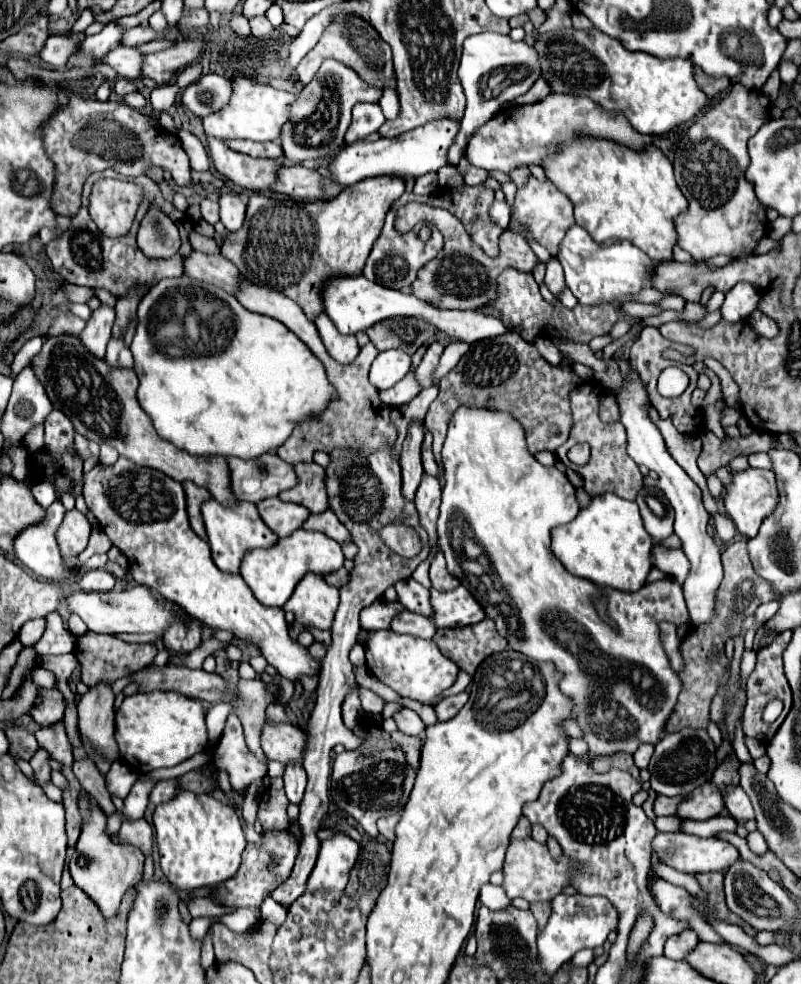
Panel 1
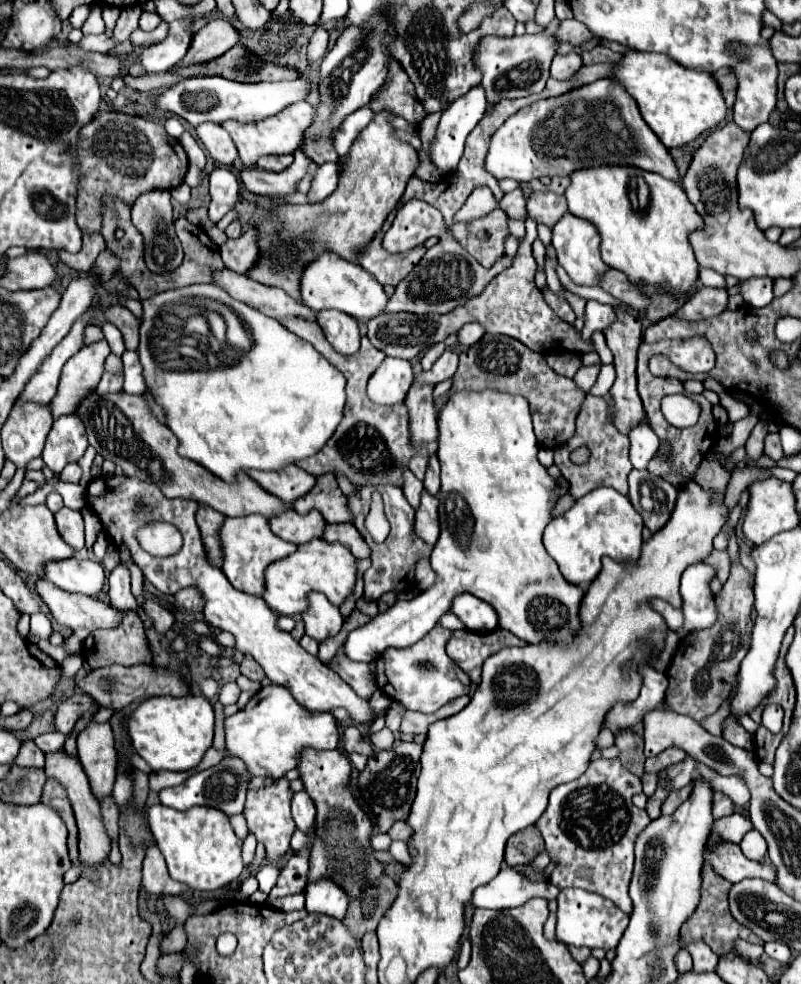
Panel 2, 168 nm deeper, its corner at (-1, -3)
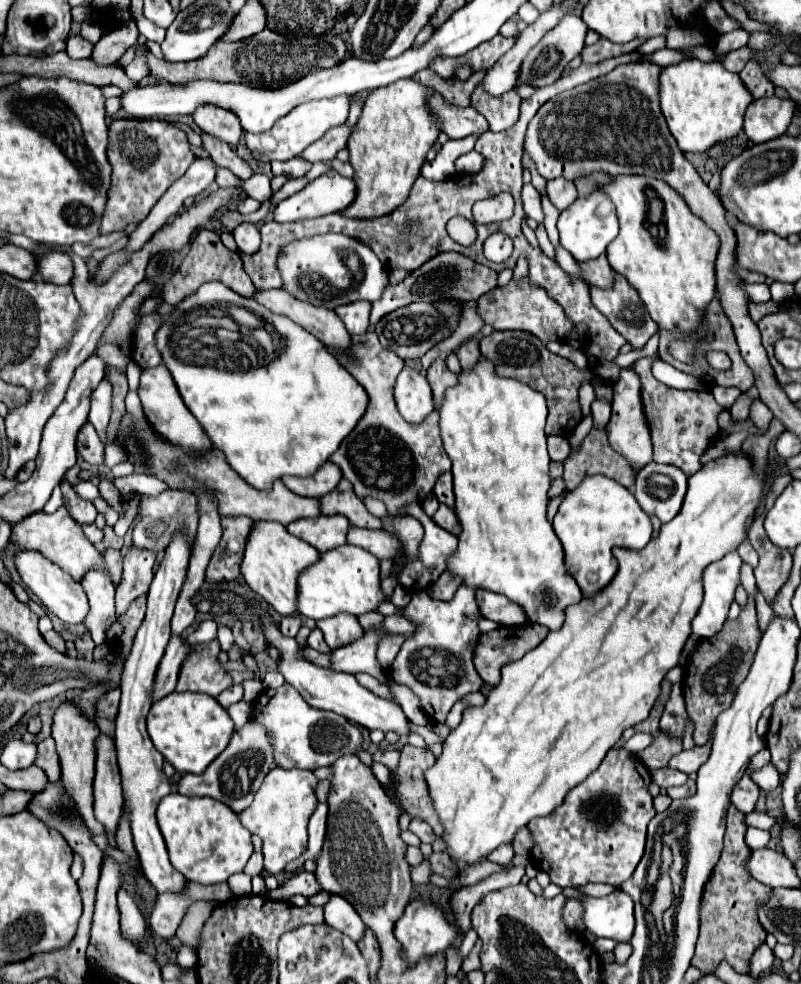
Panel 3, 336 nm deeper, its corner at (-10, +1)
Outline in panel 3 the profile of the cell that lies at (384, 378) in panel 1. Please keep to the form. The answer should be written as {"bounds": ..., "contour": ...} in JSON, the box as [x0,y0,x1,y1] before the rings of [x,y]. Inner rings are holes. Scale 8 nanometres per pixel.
{"bounds":[394,366,434,424],"contour":[[[404,366],[404,370],[398,374],[394,386],[394,398],[396,398],[398,412],[408,422],[418,424],[434,410],[432,392],[426,378],[410,366]]]}

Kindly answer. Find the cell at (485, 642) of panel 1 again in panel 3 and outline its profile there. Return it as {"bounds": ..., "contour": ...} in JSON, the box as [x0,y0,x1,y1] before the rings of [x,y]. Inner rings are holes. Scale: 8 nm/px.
{"bounds":[474,626,548,686],"contour":[[[500,626],[492,632],[480,634],[474,646],[474,666],[480,678],[496,686],[500,682],[500,668],[512,660],[522,658],[528,650],[538,646],[548,636],[544,626]]]}

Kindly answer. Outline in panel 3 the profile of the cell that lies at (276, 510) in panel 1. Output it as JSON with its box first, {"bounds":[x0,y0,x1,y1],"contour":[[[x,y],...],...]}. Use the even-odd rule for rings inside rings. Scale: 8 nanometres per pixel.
{"bounds":[286,516,350,550],"contour":[[[316,516],[300,518],[286,526],[290,534],[312,544],[316,550],[332,550],[346,544],[346,532],[350,528],[348,518],[344,516]]]}

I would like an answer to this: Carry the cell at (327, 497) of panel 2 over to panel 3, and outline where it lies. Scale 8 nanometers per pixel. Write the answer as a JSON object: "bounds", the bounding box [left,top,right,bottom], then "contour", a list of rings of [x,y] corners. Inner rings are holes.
{"bounds":[318,478,380,528],"contour":[[[346,478],[340,480],[340,486],[336,486],[332,494],[324,494],[324,498],[318,500],[322,514],[342,514],[350,520],[352,526],[360,528],[380,528],[380,518],[366,510],[364,502],[354,494],[352,484]]]}

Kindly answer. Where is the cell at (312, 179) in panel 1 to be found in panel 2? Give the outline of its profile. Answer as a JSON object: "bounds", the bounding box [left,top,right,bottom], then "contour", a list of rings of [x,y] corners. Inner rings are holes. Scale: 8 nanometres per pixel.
{"bounds":[241,150,309,196],"contour":[[[297,150],[295,162],[287,170],[283,170],[283,174],[271,174],[259,168],[243,168],[241,180],[245,188],[253,194],[261,196],[291,194],[295,192],[295,184],[307,174],[307,168],[309,168],[309,158],[303,154],[303,150]]]}

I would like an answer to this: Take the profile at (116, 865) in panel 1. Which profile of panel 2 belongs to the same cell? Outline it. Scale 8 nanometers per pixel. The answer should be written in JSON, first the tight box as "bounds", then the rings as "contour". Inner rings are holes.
{"bounds":[45,748,111,866],"contour":[[[63,748],[57,750],[57,752],[49,752],[47,754],[47,764],[45,764],[45,774],[47,774],[47,778],[57,780],[65,788],[67,798],[71,800],[75,820],[77,820],[77,828],[79,828],[79,854],[81,854],[83,866],[97,866],[97,864],[105,862],[109,858],[109,852],[111,852],[111,842],[107,838],[105,826],[101,822],[101,806],[95,800],[95,796],[91,794],[89,780],[83,772],[83,766],[81,766],[79,758],[67,754]]]}

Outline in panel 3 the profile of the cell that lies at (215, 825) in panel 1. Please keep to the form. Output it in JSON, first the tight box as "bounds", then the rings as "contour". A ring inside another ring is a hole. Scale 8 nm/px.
{"bounds":[156,794,252,884],"contour":[[[168,794],[160,800],[156,816],[170,852],[170,862],[186,880],[218,884],[244,870],[252,854],[250,832],[242,826],[238,814],[226,804],[214,798],[186,798],[182,794]]]}

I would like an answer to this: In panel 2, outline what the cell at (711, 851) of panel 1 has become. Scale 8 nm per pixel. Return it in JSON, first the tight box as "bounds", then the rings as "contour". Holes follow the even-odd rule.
{"bounds":[705,842,775,884],"contour":[[[733,842],[713,846],[711,850],[705,850],[705,860],[711,862],[717,874],[721,874],[725,880],[737,884],[745,878],[763,878],[767,882],[775,882],[775,870],[765,862],[749,860],[741,848]]]}

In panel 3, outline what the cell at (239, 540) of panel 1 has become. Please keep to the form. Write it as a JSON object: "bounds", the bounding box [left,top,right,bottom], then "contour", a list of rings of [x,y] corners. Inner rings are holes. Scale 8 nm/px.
{"bounds":[240,522,318,616],"contour":[[[254,522],[252,534],[248,534],[244,560],[240,566],[240,574],[246,584],[262,596],[278,614],[290,616],[296,612],[296,578],[298,574],[318,560],[318,552],[304,540],[294,538],[288,530],[278,522]]]}

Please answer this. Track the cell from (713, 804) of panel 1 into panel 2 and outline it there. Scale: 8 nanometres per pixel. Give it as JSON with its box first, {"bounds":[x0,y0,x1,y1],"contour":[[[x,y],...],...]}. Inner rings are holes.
{"bounds":[713,792,735,818],"contour":[[[715,792],[715,796],[713,796],[713,818],[731,816],[733,812],[735,812],[735,804],[731,802],[731,798],[725,796],[723,792]]]}

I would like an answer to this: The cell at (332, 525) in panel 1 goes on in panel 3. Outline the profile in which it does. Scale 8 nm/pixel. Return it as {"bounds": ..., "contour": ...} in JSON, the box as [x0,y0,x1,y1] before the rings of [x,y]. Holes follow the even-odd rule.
{"bounds":[346,526,400,560],"contour":[[[352,526],[348,530],[346,538],[348,538],[348,544],[354,544],[354,546],[360,546],[360,548],[368,550],[378,560],[382,560],[382,558],[392,560],[396,556],[396,552],[400,550],[396,538],[392,538],[384,530],[368,530],[368,528],[356,528],[356,526]]]}

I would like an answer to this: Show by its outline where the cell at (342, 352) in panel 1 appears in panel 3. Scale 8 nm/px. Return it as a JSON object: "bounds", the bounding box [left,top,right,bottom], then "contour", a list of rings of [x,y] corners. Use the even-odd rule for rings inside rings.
{"bounds":[334,300,370,336],"contour":[[[362,300],[362,302],[344,304],[344,306],[338,306],[334,312],[344,322],[348,334],[360,336],[368,330],[368,316],[370,316],[370,304],[368,302]]]}

